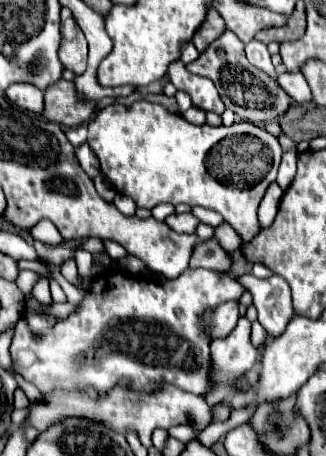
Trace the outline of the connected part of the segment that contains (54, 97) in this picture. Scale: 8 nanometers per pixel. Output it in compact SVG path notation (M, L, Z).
M57 81L45 91L45 117L63 127L79 127L91 119L97 109L97 101L83 101L75 93L73 81Z

